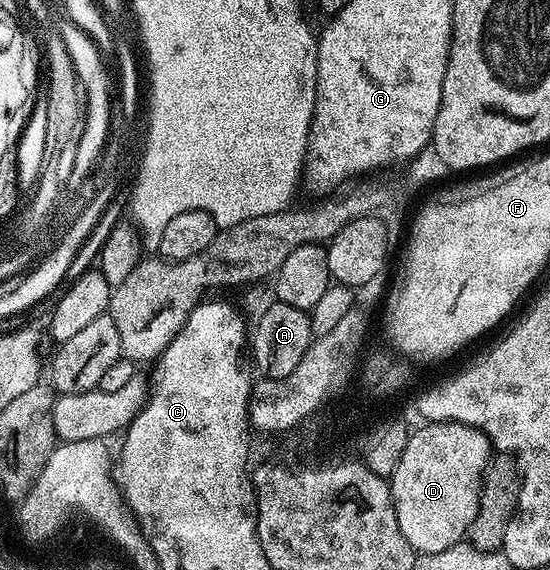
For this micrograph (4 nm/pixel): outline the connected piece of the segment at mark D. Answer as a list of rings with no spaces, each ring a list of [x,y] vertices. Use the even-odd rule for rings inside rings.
[[[424,422],[407,436],[405,453],[389,477],[397,525],[417,553],[435,554],[464,542],[479,508],[479,490],[493,448],[483,431],[464,423]]]

